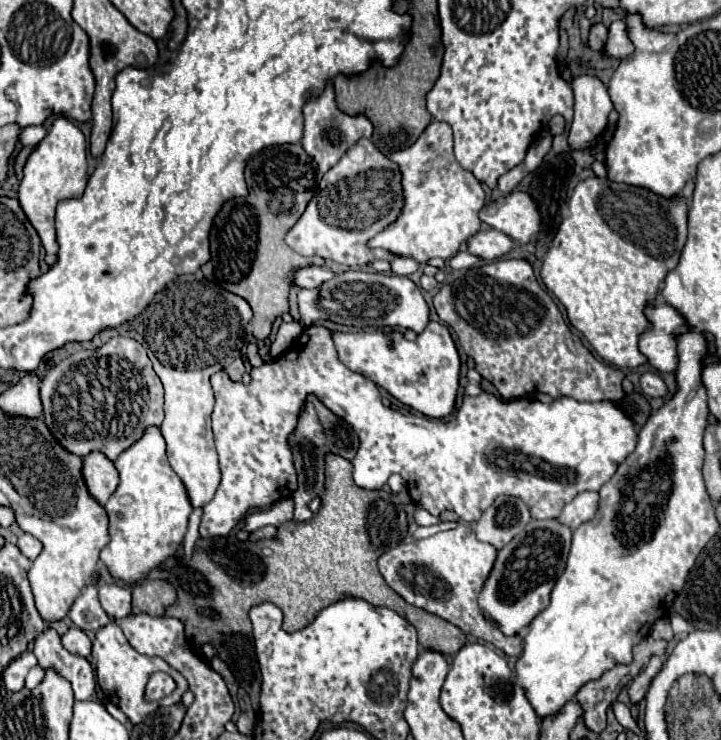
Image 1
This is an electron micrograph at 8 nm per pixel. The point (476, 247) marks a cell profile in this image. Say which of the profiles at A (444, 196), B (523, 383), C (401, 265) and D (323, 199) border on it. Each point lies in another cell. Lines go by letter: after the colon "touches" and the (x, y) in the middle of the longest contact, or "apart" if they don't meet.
A: touches (472, 235)
B: touches (491, 261)
C: apart
D: apart

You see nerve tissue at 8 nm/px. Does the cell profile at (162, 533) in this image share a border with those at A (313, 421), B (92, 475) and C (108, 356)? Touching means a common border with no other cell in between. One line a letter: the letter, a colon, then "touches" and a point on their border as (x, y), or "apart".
A: apart
B: touches (117, 484)
C: touches (136, 440)

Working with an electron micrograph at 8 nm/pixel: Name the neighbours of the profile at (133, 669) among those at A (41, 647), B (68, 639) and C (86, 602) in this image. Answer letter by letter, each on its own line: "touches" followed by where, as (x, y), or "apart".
A: touches (94, 673)
B: touches (91, 649)
C: touches (103, 626)

